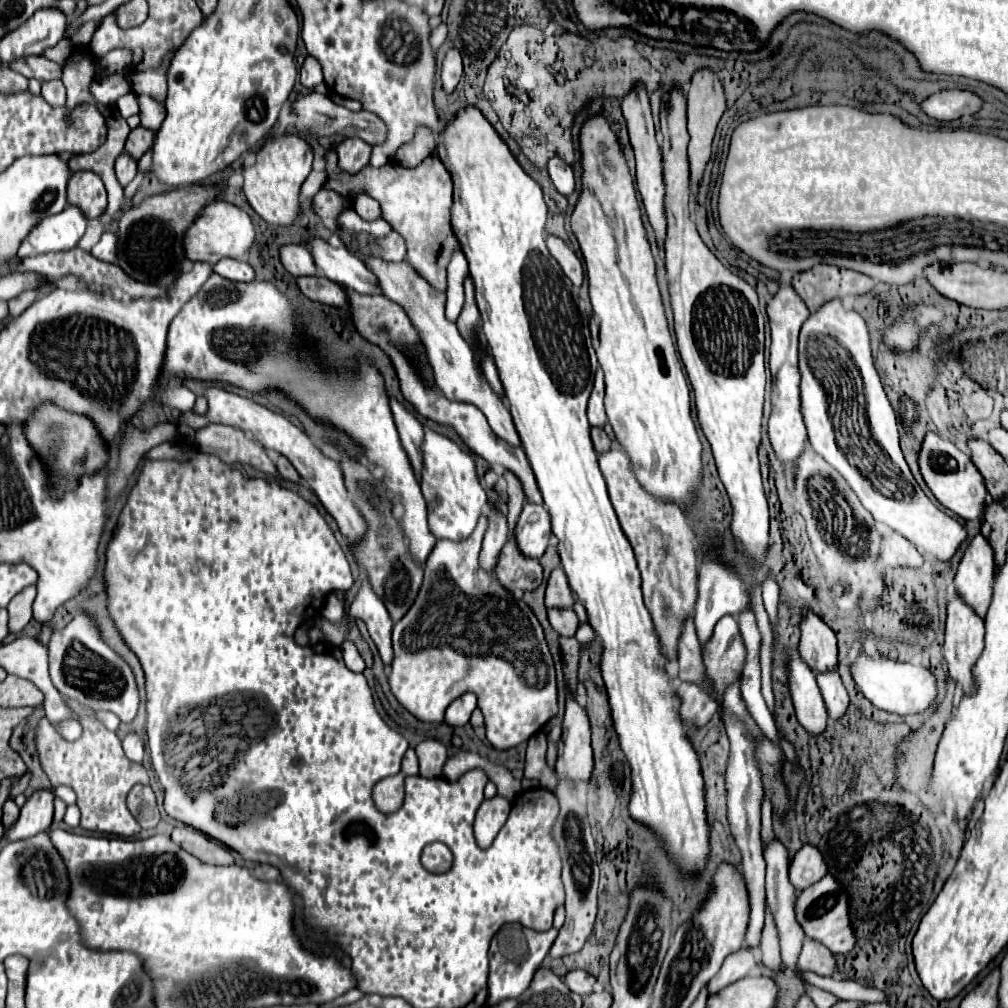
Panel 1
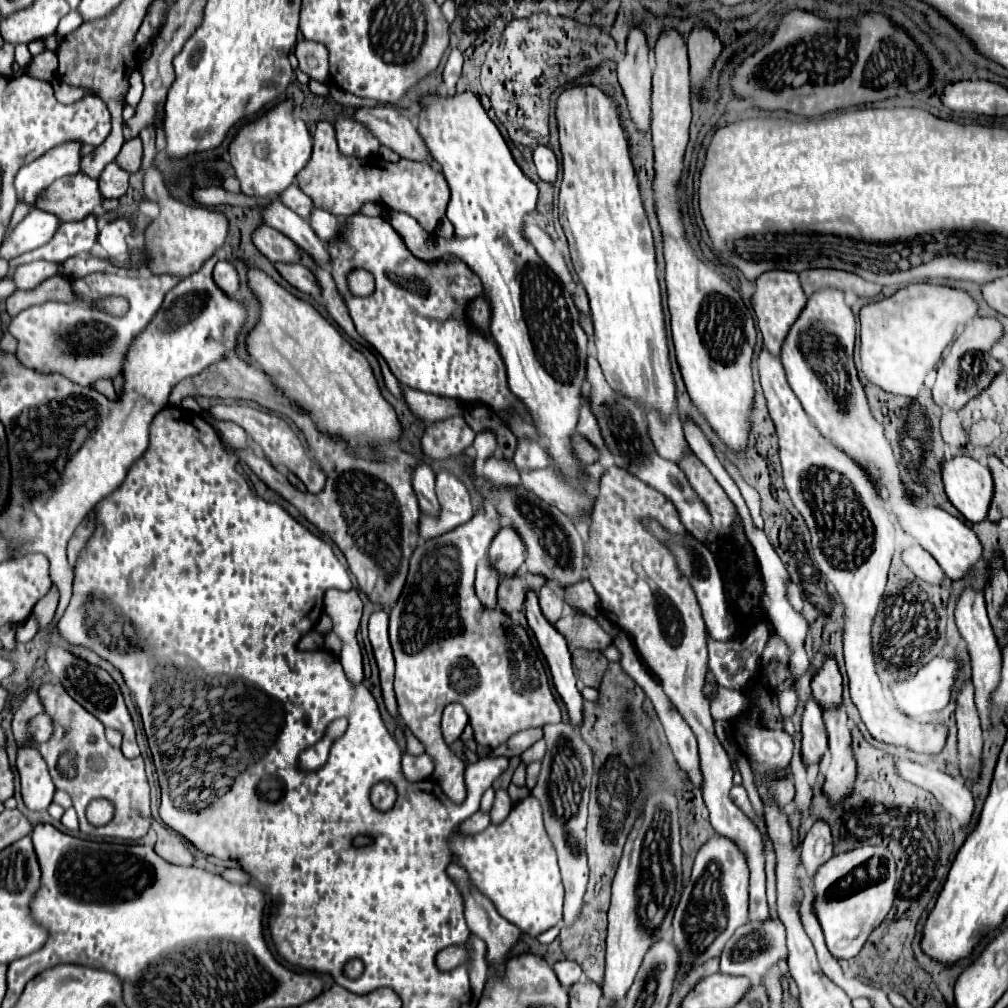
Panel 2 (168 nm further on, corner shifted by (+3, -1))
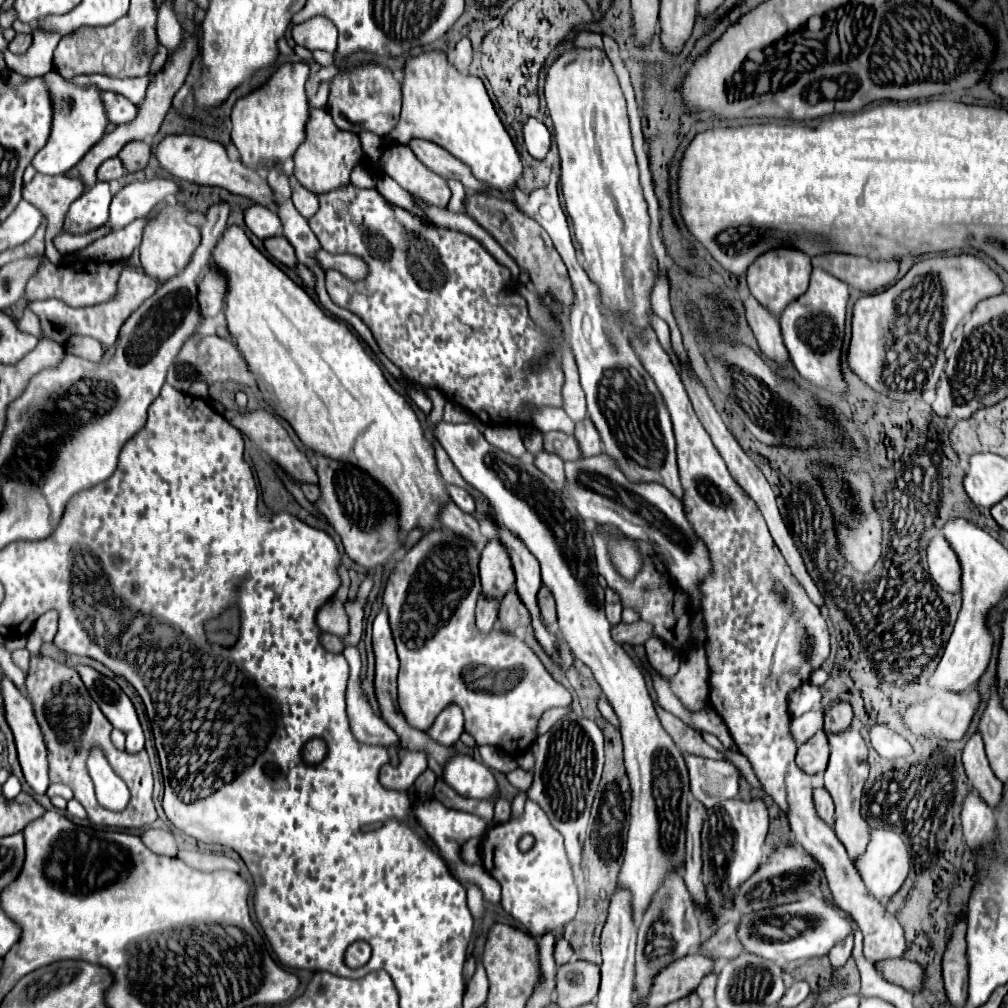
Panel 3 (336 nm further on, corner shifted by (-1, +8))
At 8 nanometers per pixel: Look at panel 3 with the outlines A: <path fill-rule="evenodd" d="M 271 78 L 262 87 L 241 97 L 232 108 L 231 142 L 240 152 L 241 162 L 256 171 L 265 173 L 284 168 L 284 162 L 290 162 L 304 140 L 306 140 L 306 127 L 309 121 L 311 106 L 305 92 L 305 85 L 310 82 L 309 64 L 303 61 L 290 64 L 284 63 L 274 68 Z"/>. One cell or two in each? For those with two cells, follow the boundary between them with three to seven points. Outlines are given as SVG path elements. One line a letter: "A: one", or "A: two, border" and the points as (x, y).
A: one

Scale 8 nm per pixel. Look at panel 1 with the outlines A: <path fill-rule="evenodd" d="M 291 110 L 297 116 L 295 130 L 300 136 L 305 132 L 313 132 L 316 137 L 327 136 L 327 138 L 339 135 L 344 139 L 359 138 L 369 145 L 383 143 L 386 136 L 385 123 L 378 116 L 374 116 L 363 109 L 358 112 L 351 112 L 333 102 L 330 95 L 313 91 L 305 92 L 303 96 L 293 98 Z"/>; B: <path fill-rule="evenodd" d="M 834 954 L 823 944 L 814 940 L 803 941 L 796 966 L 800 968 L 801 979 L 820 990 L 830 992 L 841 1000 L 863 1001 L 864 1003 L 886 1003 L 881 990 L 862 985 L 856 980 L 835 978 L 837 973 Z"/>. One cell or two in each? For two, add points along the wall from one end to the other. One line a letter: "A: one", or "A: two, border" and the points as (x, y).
A: one
B: two, border (801, 972), (803, 970), (810, 970), (819, 975), (833, 977)

